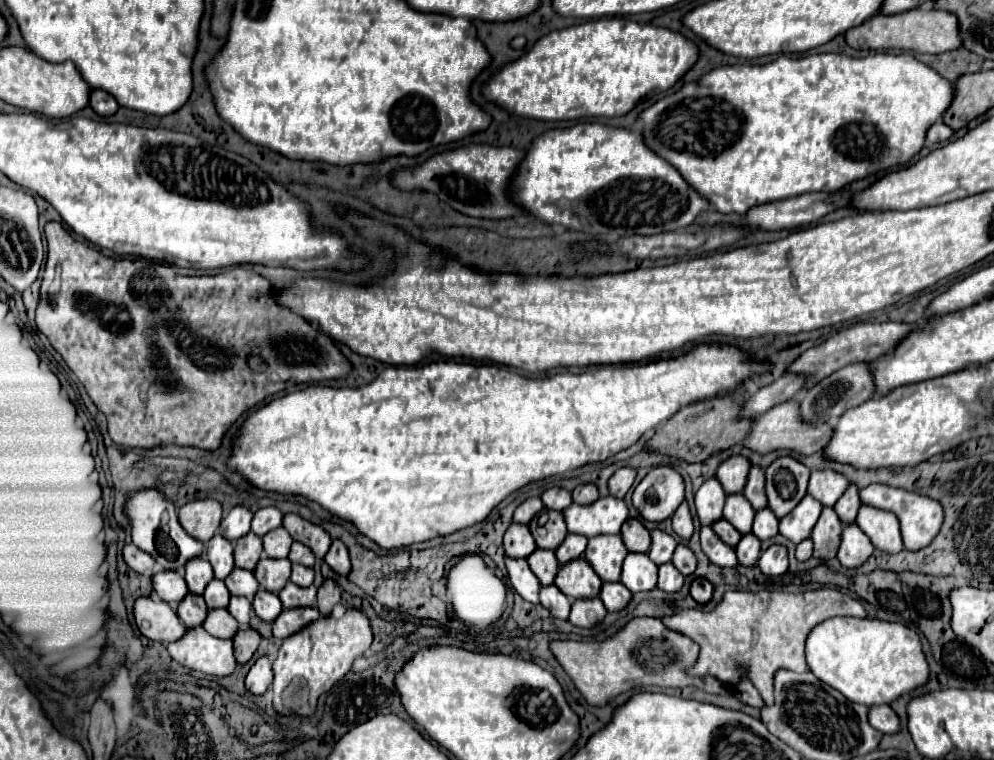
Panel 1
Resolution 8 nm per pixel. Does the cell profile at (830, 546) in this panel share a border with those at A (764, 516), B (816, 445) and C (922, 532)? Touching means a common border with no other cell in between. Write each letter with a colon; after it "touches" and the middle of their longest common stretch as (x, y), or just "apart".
A: apart
B: apart
C: apart

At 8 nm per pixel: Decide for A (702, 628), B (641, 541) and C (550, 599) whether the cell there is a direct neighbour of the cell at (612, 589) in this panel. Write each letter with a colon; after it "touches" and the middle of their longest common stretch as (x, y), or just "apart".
A: apart
B: apart
C: apart

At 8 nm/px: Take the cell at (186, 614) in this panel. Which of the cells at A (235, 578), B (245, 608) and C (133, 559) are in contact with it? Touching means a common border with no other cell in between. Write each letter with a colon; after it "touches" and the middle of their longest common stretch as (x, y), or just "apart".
A: apart
B: apart
C: apart

